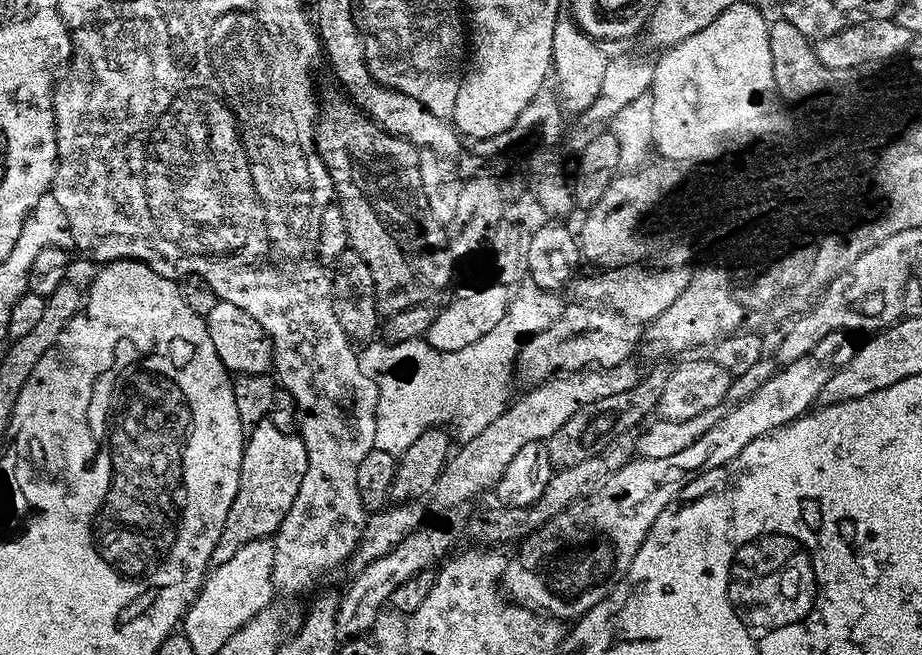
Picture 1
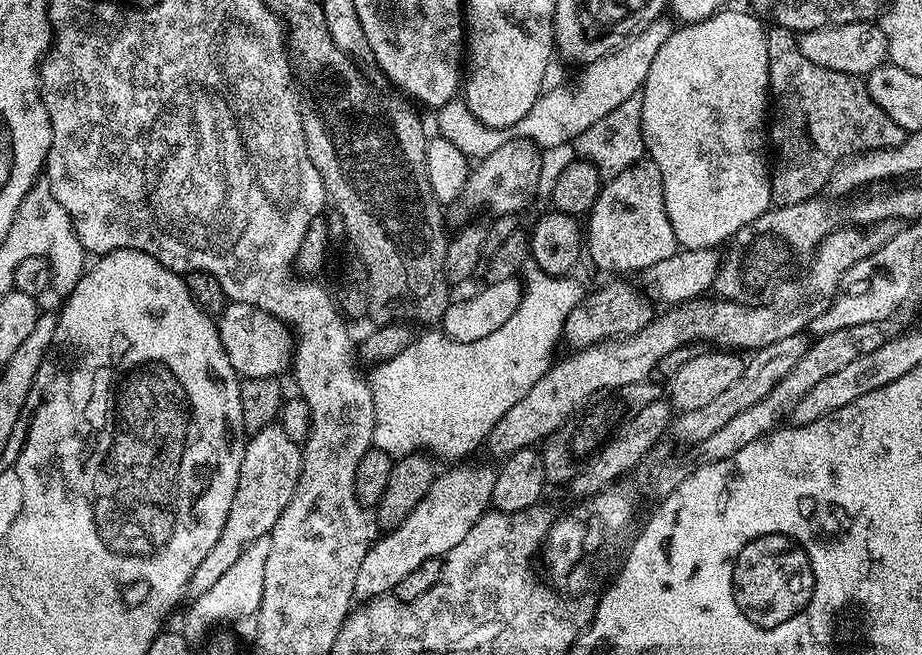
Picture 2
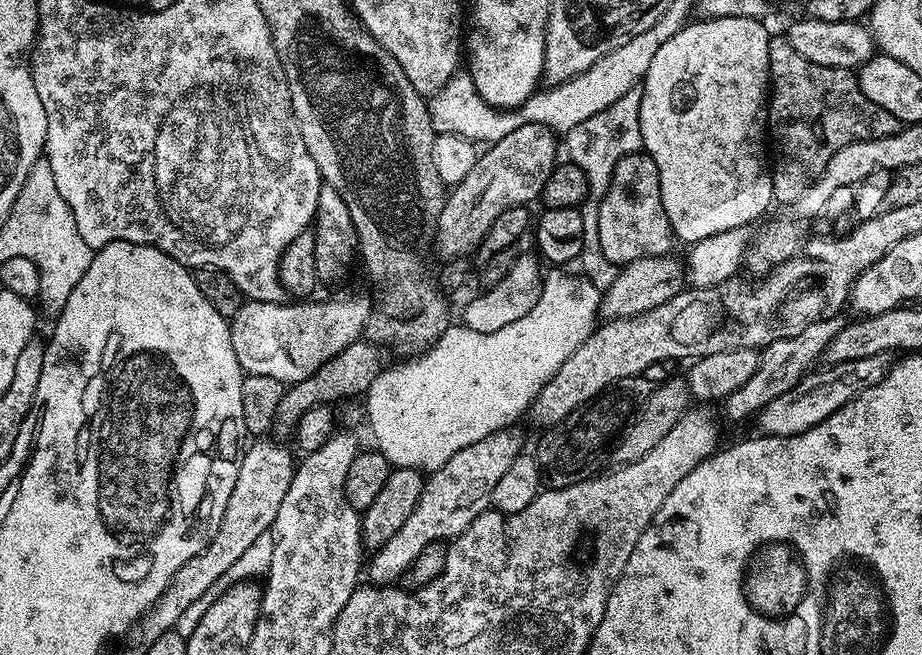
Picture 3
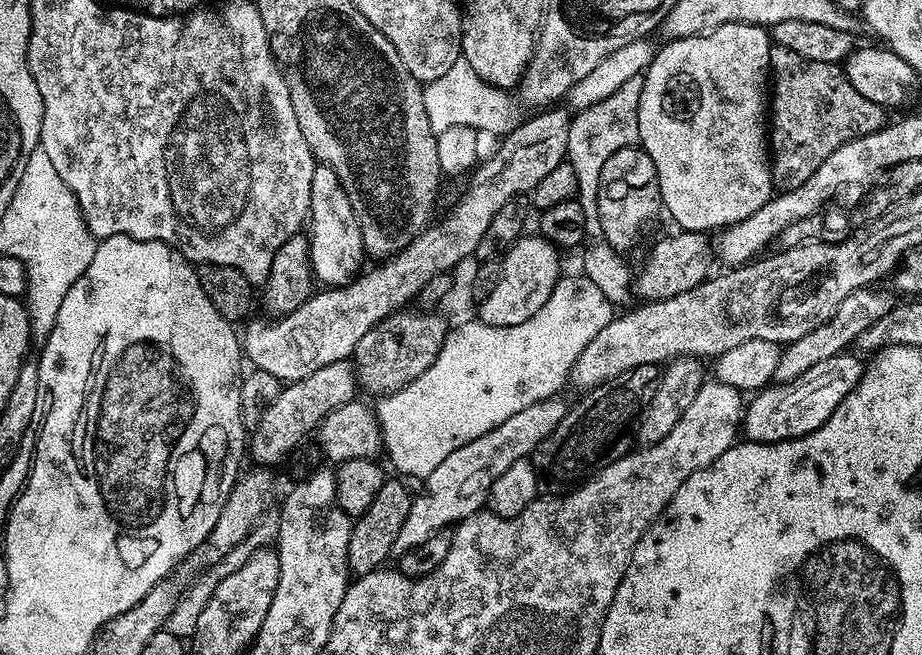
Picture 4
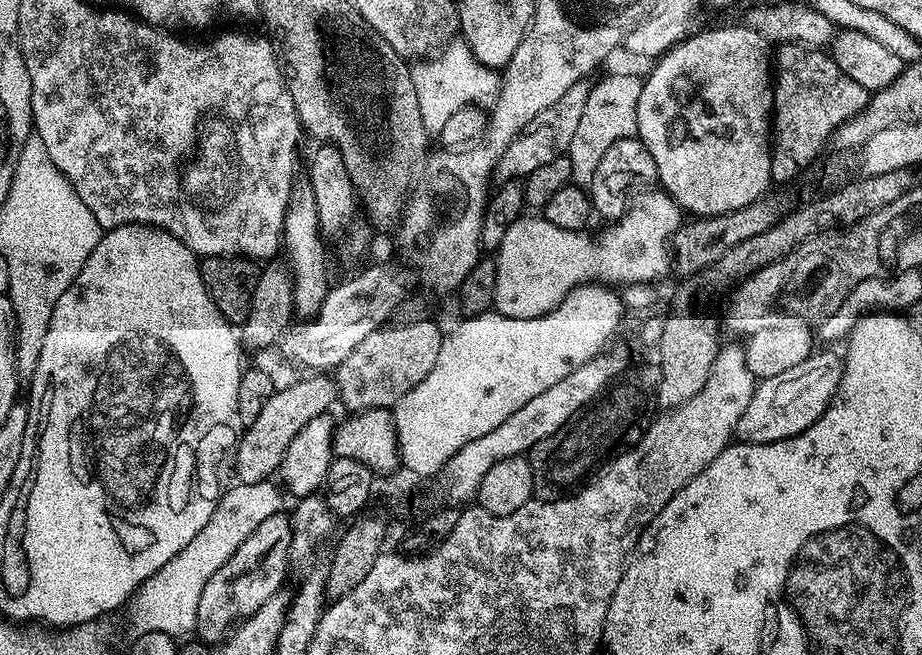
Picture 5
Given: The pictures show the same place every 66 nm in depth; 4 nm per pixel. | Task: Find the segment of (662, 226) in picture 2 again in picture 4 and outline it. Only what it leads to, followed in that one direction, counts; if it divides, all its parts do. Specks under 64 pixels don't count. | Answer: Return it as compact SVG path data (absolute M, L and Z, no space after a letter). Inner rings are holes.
M639 146L616 150L606 160L606 164L602 166L601 181L598 182L598 217L601 218L602 231L605 234L606 242L620 254L626 253L627 248L635 246L640 231L656 215L661 215L661 212L658 170L654 170L654 162L650 158L650 154L646 154L644 149Z

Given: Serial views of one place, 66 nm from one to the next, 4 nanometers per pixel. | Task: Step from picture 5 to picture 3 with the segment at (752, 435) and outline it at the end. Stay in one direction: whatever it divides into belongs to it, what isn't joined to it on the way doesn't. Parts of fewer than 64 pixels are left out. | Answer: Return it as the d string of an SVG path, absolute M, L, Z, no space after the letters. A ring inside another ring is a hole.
M889 353L874 354L870 358L862 358L858 362L842 362L821 367L821 372L813 371L804 376L791 391L774 398L758 413L759 431L765 436L793 436L802 434L818 422L832 417L840 411L843 404L849 404L855 396L859 396L868 388L880 385L882 378L890 367Z

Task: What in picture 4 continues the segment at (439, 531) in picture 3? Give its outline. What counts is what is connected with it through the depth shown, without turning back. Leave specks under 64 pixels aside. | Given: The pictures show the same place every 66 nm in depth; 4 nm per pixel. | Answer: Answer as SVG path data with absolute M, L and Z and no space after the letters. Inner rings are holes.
M560 398L534 402L534 406L526 406L526 410L518 410L518 414L506 418L502 426L486 430L482 438L474 438L466 442L466 446L458 446L454 454L449 454L429 476L423 477L424 489L415 493L410 514L406 514L406 522L402 522L402 530L398 530L393 553L410 550L426 542L432 532L455 526L481 511L488 503L488 491L494 478L498 478L512 463L531 457L558 422L562 422L565 411L566 404Z

